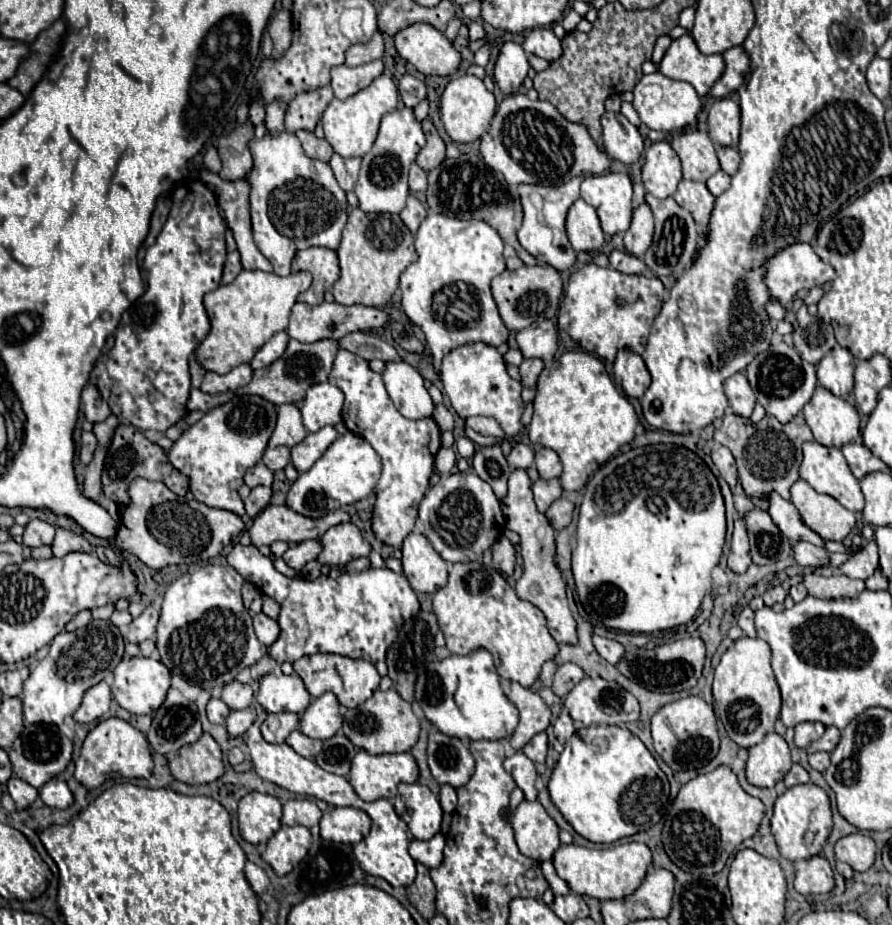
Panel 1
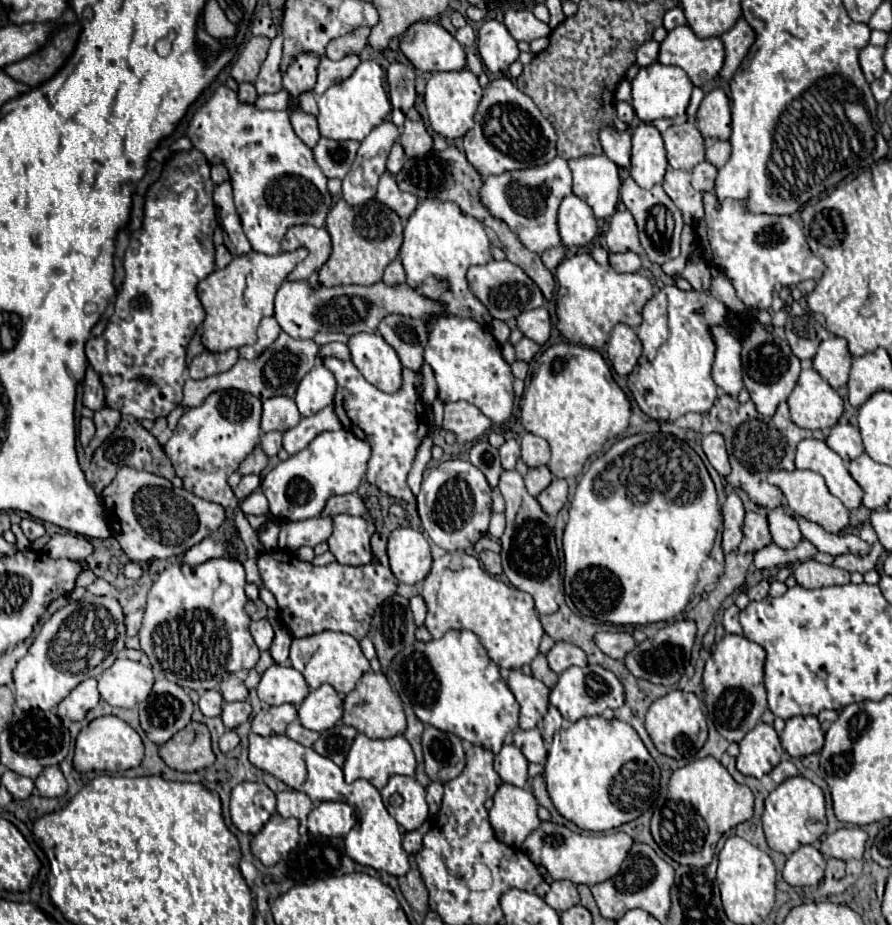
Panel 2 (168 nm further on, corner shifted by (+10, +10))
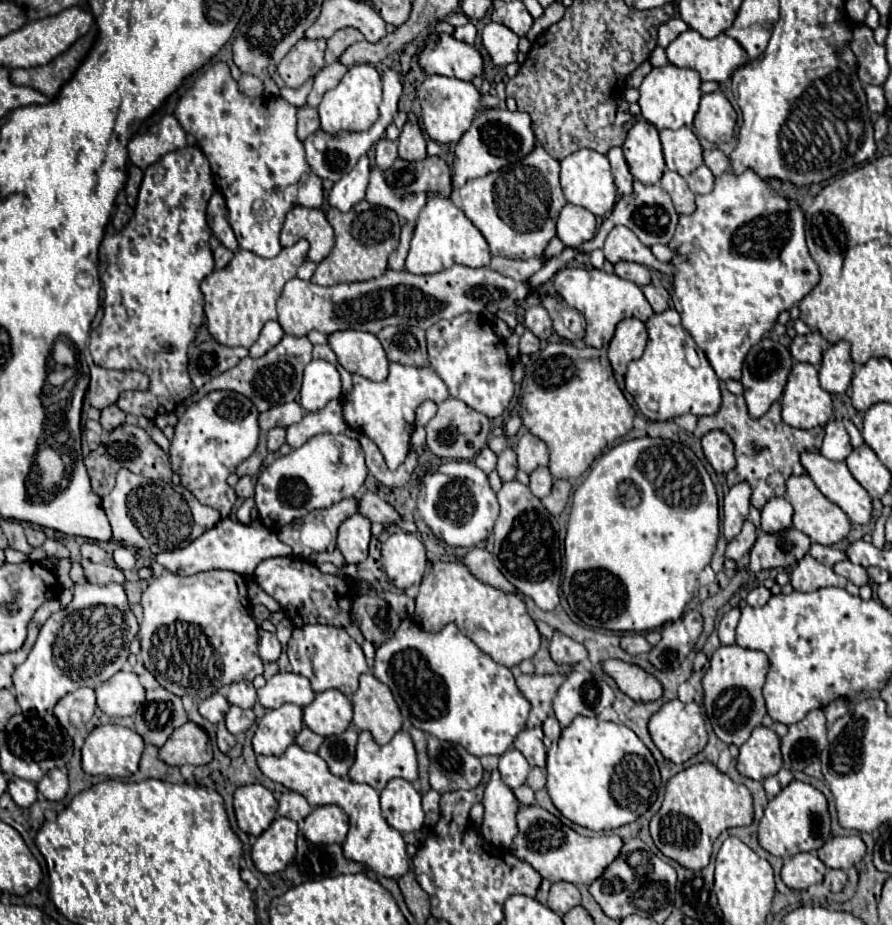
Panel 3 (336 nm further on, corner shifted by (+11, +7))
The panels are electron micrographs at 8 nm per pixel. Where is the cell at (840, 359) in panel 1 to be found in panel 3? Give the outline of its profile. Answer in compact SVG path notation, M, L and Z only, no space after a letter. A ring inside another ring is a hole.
M839 341L823 353L819 379L825 391L833 395L847 391L853 377L853 361L851 361L851 369L849 369L849 361L851 361L851 355L849 355L847 341Z

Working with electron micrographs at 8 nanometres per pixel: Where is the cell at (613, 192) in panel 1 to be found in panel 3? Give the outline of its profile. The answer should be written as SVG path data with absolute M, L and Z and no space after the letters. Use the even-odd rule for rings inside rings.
M579 149L579 151L573 151L571 155L567 155L559 165L561 165L561 173L559 173L561 189L569 203L581 205L597 217L605 217L611 213L611 209L617 201L617 189L613 185L611 165L605 155L601 155L593 149Z

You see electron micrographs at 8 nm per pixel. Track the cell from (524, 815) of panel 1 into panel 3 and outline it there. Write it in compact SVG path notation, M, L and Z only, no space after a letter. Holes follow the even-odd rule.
M491 769L491 779L483 793L483 823L481 833L487 843L495 847L509 847L513 837L517 835L517 799L513 791L501 781L499 771Z

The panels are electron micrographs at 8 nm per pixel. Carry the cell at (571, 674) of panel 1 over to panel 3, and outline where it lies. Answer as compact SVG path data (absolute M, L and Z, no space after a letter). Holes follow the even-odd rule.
M555 631L551 637L551 657L557 665L579 665L587 657L587 649L575 639Z

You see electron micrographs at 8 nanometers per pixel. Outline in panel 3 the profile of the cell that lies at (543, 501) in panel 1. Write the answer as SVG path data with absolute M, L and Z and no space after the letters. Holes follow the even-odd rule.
M537 467L533 473L531 473L531 483L529 483L529 489L535 497L543 499L551 493L551 487L553 487L553 475L549 473L547 467Z

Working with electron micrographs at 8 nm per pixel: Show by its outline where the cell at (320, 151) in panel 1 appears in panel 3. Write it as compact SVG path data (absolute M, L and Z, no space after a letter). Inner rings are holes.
M299 107L297 109L297 137L305 139L319 131L319 113L313 107Z

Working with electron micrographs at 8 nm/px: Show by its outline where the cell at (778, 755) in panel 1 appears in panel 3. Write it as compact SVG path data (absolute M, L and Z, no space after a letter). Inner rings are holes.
M757 727L751 737L741 745L737 771L755 781L763 781L771 775L777 775L781 765L783 759L777 733L767 727Z

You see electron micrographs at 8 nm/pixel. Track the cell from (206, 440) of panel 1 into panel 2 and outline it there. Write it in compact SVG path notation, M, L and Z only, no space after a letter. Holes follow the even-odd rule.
M240 390L212 392L204 404L188 408L164 446L176 476L184 482L184 488L198 498L224 506L226 514L232 514L238 508L238 500L228 486L228 476L236 472L240 462L260 442L260 416L262 402Z

